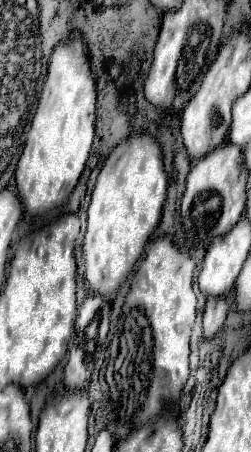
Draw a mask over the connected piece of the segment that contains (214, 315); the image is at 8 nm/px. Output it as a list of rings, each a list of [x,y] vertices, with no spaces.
[[[208,298],[206,300],[206,310],[202,316],[202,328],[204,328],[204,338],[212,338],[224,324],[228,312],[228,302],[226,298]]]

